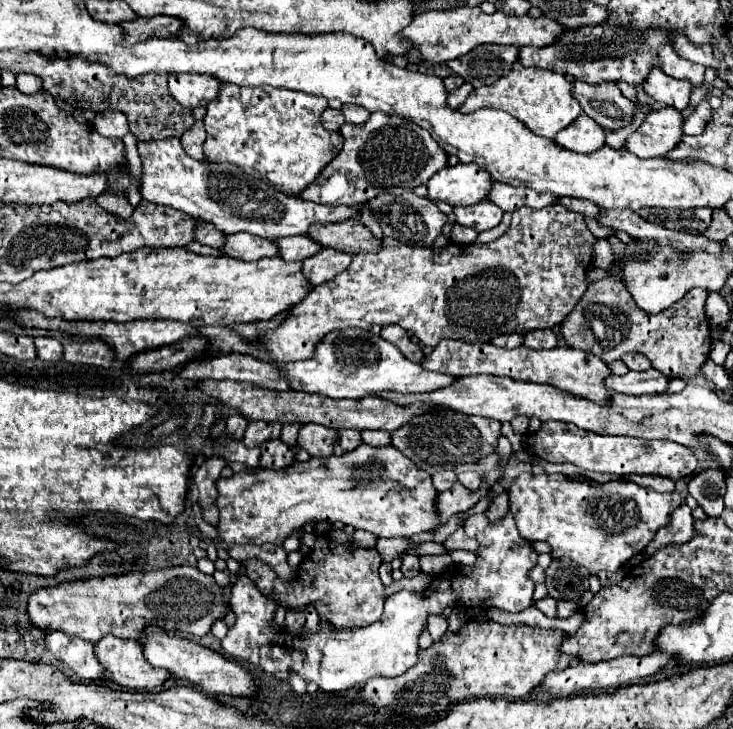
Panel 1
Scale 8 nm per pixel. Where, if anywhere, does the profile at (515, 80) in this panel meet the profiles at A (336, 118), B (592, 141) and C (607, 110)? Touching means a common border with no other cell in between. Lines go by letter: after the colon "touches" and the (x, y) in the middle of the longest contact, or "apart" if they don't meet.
A: apart
B: touches (568, 125)
C: touches (575, 98)

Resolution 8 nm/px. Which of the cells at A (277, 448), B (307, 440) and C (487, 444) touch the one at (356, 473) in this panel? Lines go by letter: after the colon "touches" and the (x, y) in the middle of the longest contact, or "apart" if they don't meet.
A: touches (276, 469)
B: touches (322, 456)
C: touches (410, 459)

